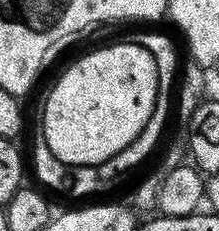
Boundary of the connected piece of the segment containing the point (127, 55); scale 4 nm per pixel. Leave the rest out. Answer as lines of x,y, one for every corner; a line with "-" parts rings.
138,41
103,46
79,58
47,94
41,137
62,162
98,166
125,148
153,116
157,100
157,64

